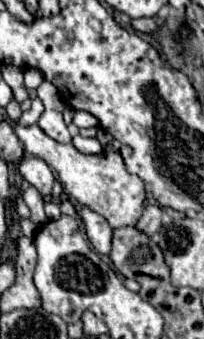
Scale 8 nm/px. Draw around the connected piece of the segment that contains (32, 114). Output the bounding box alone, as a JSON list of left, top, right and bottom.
[19,98,44,126]

